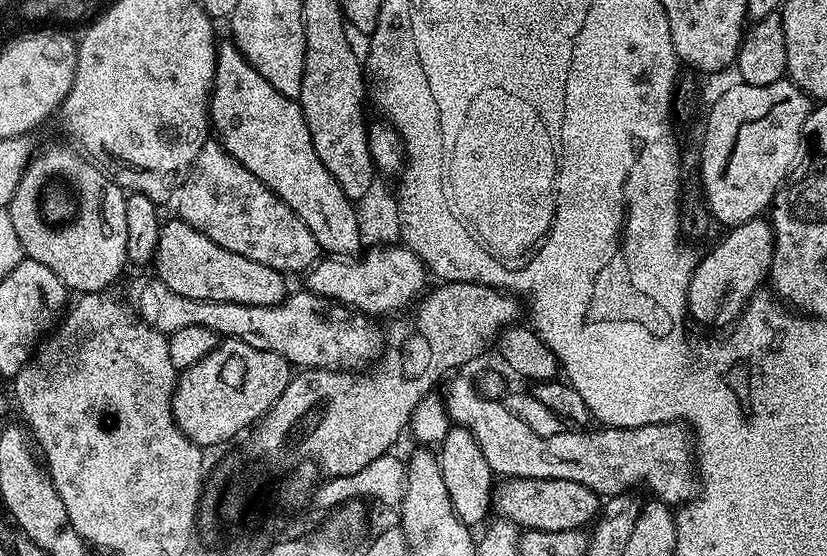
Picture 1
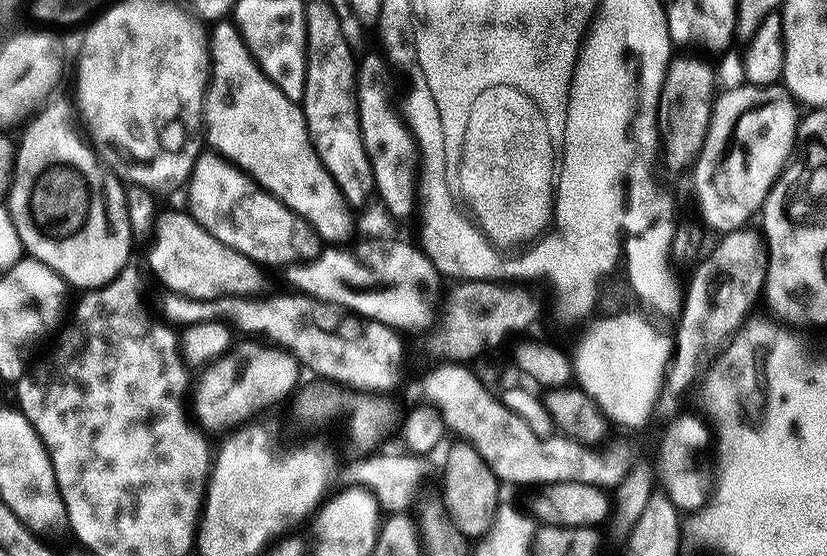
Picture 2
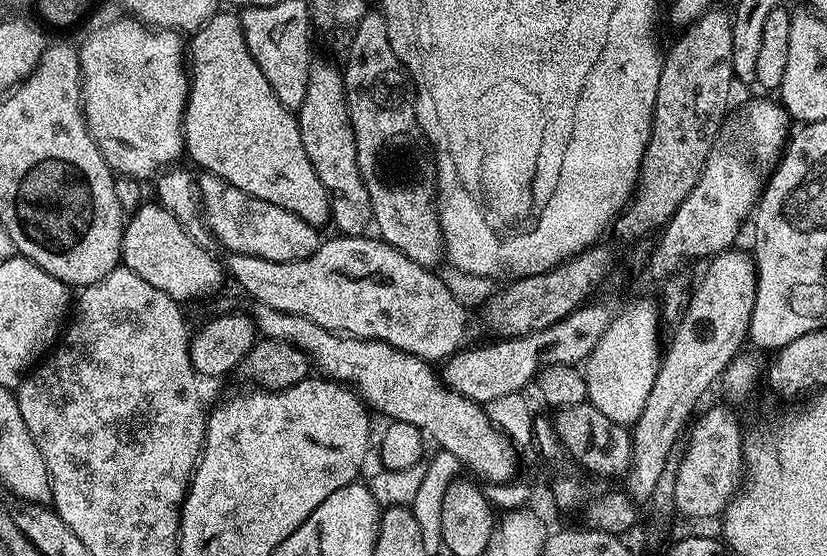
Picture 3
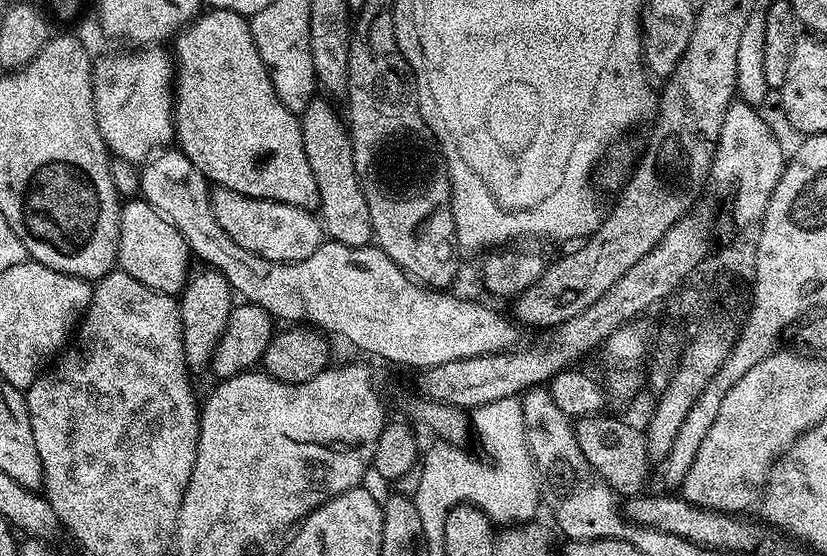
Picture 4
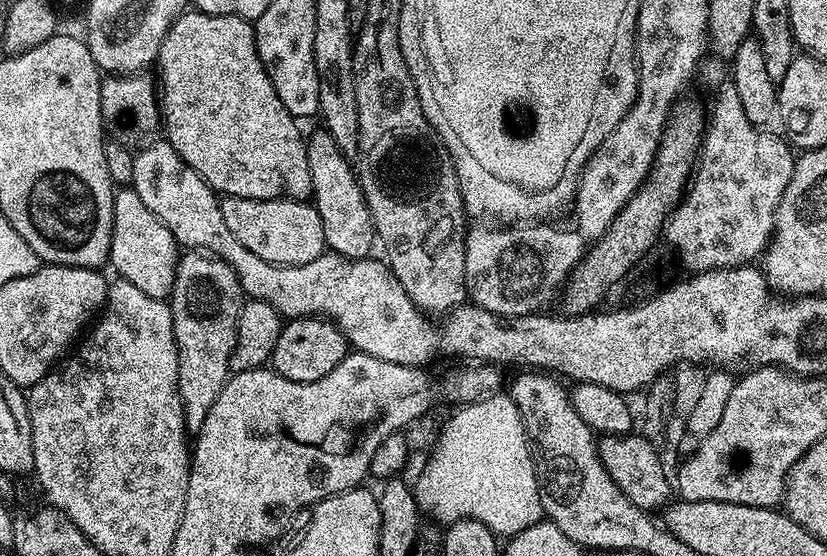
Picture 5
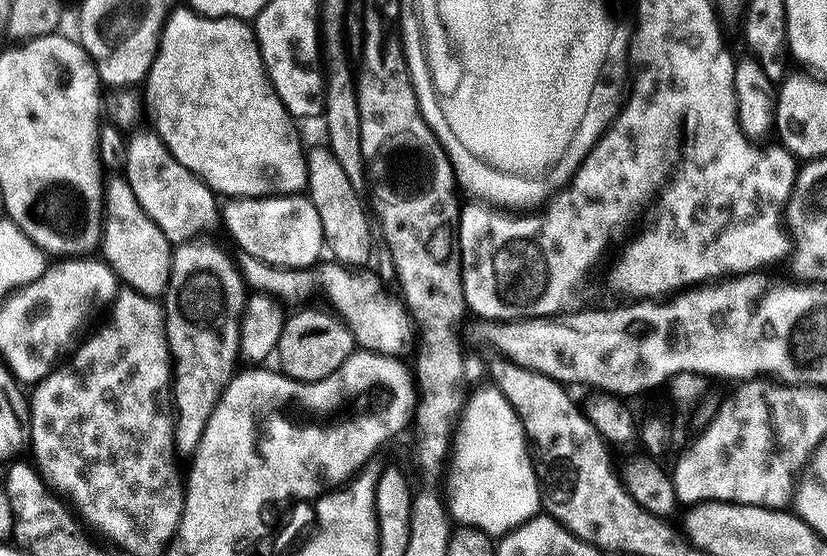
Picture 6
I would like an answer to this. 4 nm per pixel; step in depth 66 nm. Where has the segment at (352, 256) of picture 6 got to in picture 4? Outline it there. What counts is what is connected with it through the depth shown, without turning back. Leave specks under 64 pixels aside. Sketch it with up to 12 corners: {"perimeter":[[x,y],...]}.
{"perimeter":[[313,98],[299,117],[328,240],[367,248],[350,129]]}

